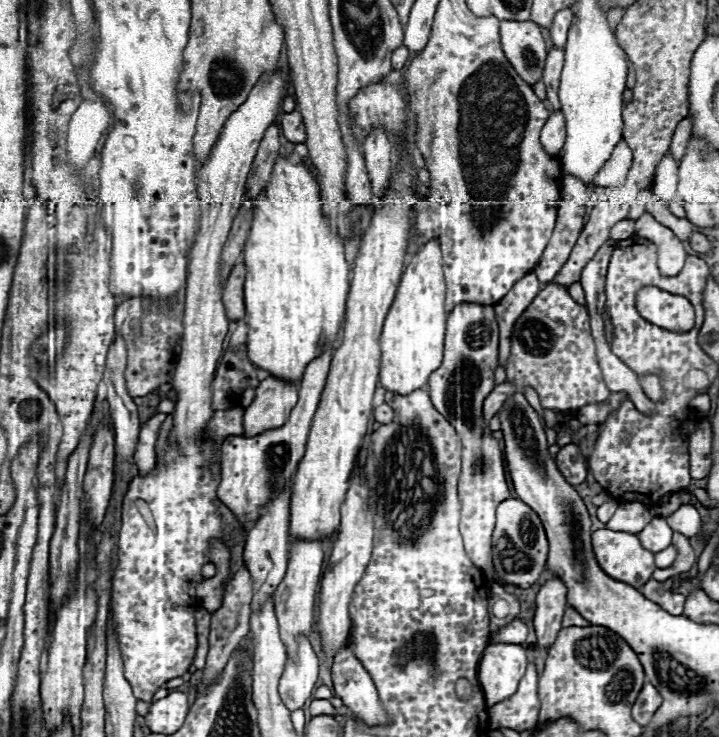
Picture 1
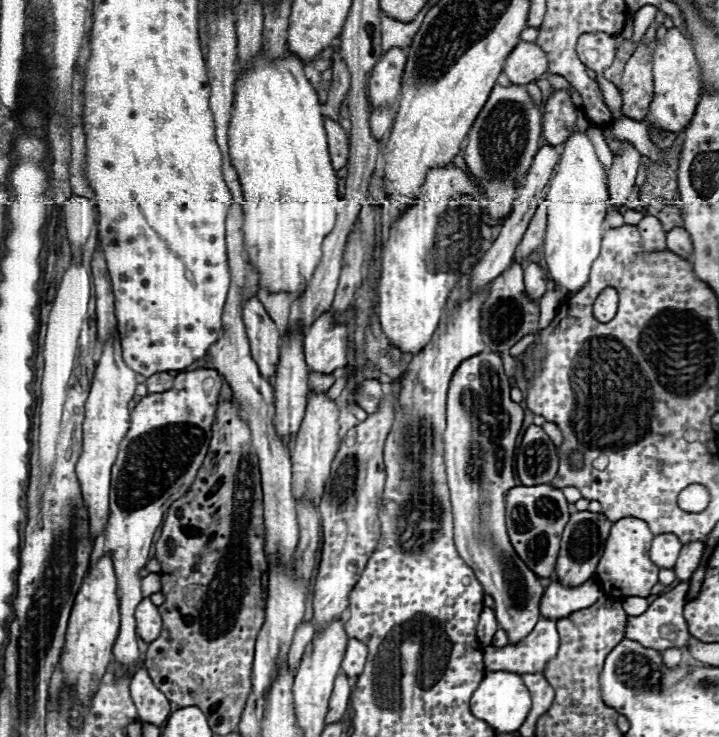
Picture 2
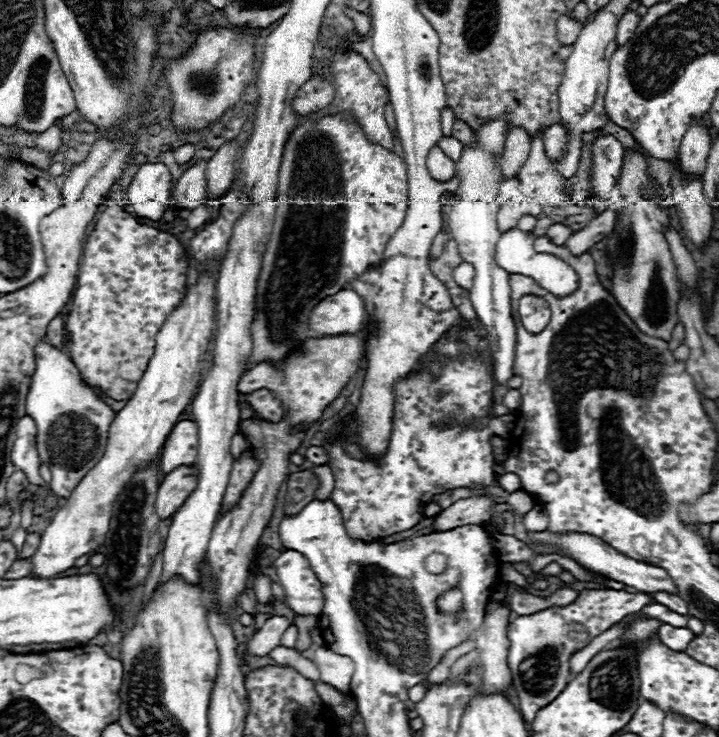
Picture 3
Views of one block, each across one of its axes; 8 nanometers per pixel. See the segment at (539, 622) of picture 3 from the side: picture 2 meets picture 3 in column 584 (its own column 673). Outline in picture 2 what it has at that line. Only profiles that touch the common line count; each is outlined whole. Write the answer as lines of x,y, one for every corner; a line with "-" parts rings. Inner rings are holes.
680,582
674,590
658,596
644,614
640,616
628,616
628,624
626,624
626,638
640,642
646,648
656,648
656,650
666,650
672,646
684,648
690,632
686,626
686,620
682,616
682,608
684,608
684,598
688,592
688,582

